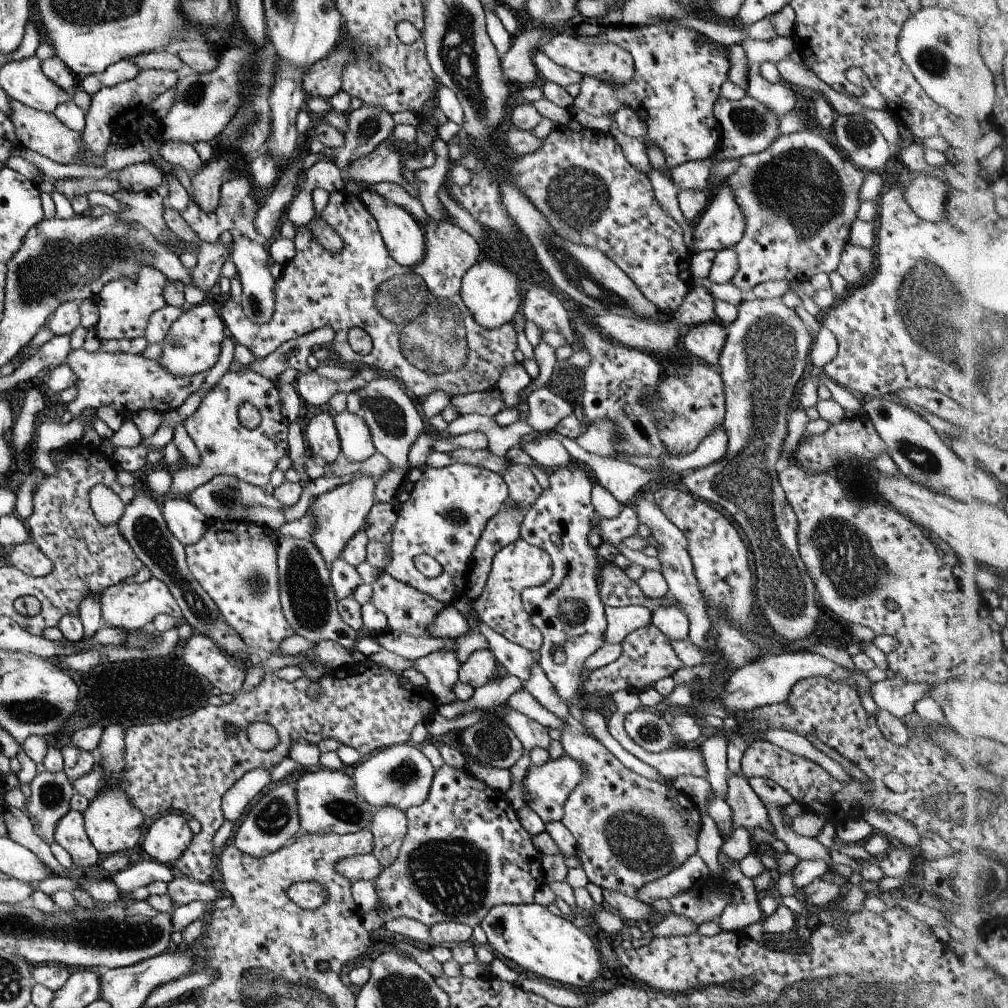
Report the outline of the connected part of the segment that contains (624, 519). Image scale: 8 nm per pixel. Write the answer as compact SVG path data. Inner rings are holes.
M621 506L620 512L615 518L596 517L598 518L596 522L598 537L612 545L622 542L624 538L635 535L637 525L639 525L636 510L627 506Z

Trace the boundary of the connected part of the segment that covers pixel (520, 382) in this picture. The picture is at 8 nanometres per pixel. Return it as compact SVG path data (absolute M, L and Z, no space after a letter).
M515 349L513 356L517 363L502 368L501 374L495 383L495 388L500 393L500 399L506 404L506 409L511 408L511 405L519 402L518 393L532 379L521 364L524 359L522 353L518 349Z

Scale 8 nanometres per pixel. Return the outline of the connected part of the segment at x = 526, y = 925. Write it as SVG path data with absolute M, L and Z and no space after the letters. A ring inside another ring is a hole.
M535 902L526 905L507 903L492 906L479 926L486 934L486 943L505 960L531 972L533 977L559 982L562 987L583 988L599 974L597 949L585 935L580 923L572 918L551 914L546 907Z

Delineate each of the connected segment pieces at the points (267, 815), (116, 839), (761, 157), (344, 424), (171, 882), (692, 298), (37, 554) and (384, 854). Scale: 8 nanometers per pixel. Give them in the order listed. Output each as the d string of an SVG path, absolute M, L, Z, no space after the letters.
M281 782L275 784L275 788L269 789L253 806L247 816L241 820L233 834L233 844L245 854L259 858L274 853L281 847L285 847L291 838L299 832L300 824L296 801L295 782Z
M103 787L92 798L92 801L88 802L82 815L87 838L102 858L133 848L139 842L141 830L145 824L145 817L136 806L129 802L123 787Z
M811 129L788 135L779 135L765 150L738 158L736 169L731 174L728 174L722 182L731 191L733 200L736 202L744 218L742 237L733 246L733 250L738 258L738 269L730 278L730 283L736 286L741 294L747 298L750 290L762 282L784 280L790 283L801 279L809 279L820 272L829 274L831 271L835 271L841 247L848 240L850 224L856 218L858 204L860 203L860 199L858 198L859 190L865 175L866 172L857 168L847 156L843 155L839 150L833 149L833 146L830 146L829 142L825 141L825 138L821 138L817 131Z
M346 408L332 417L338 434L340 451L350 460L361 462L369 458L371 454L376 452L372 445L370 430L368 424L364 421L361 412L349 412Z
M175 873L173 877L166 880L166 895L175 907L180 907L191 901L208 903L215 900L219 893L215 892L209 882L202 883Z
M692 285L672 314L685 328L717 321L714 313L714 297L707 288Z
M31 539L15 545L13 550L7 554L9 565L15 566L17 570L33 577L48 575L53 568L52 562L33 545Z
M385 805L373 812L368 829L372 834L372 855L382 868L387 868L397 856L406 833L406 816L402 810Z

